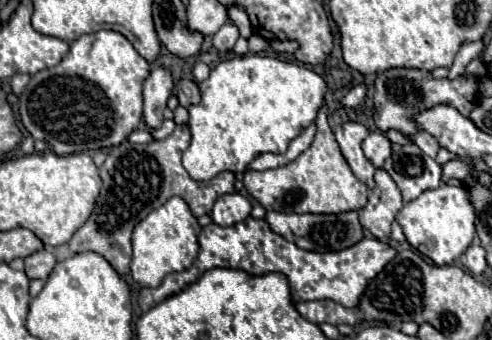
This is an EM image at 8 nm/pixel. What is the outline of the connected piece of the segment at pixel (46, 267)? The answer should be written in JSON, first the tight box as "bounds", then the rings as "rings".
{"bounds":[23,249,57,281],"rings":[[[41,249],[41,251],[25,257],[23,261],[25,261],[25,275],[29,279],[43,279],[43,281],[49,277],[51,269],[57,263],[55,255],[49,249]]]}

